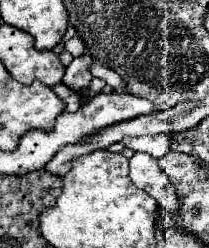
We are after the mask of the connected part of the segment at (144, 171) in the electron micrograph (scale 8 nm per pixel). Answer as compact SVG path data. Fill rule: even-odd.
M137 152L129 160L129 176L135 186L153 196L161 212L169 216L179 216L179 198L175 196L175 186L169 176L159 168L159 160L151 154Z

